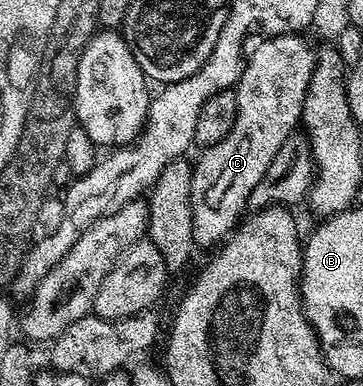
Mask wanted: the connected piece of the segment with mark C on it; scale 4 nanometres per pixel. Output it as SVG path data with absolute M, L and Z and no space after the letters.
M302 34L268 36L259 39L260 42L254 49L253 47L249 49L245 57L246 65L236 85L238 93L236 122L232 130L228 130L228 138L224 138L224 142L216 142L216 146L205 149L201 153L202 157L198 161L195 159L192 164L194 180L190 191L190 205L192 206L192 234L195 245L218 246L229 237L247 211L252 190L256 190L259 182L266 177L268 166L272 166L272 158L280 154L280 146L284 146L286 139L295 135L302 118L304 98L314 73L316 59L316 48L313 48L305 40L306 38Z

